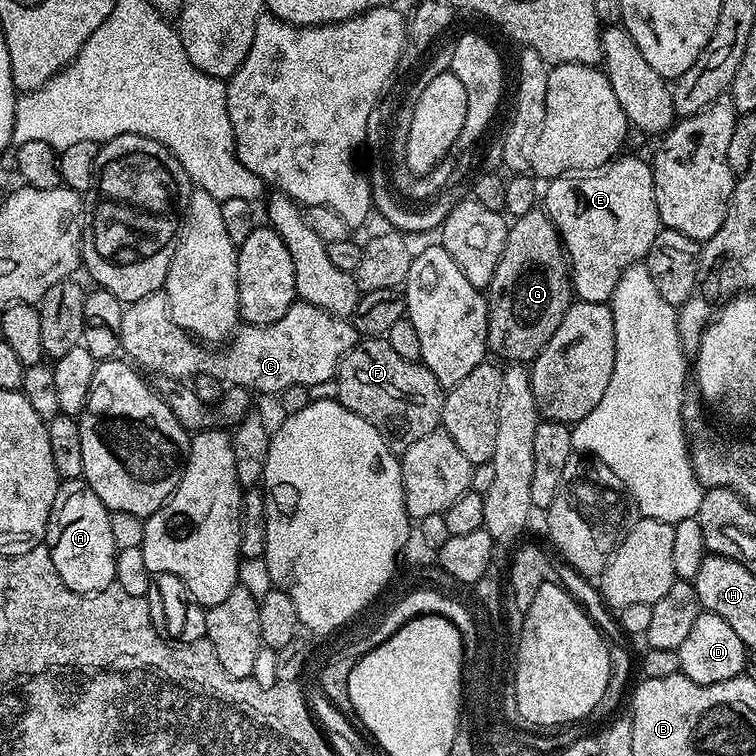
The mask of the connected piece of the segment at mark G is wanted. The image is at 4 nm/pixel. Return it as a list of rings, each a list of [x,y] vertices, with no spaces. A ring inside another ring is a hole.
[[[533,210],[515,217],[509,223],[506,246],[502,258],[498,258],[498,270],[490,278],[486,289],[488,302],[488,351],[494,357],[501,356],[504,362],[527,365],[550,342],[554,330],[566,318],[566,310],[573,304],[572,273],[568,270],[568,257],[564,255],[564,244],[560,240],[554,222],[543,210]]]

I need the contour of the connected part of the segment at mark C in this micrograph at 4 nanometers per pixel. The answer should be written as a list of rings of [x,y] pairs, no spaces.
[[[163,290],[154,294],[146,294],[146,298],[138,298],[132,304],[127,305],[121,314],[120,347],[123,355],[133,365],[143,369],[145,373],[156,372],[157,377],[168,376],[172,380],[187,381],[189,378],[195,377],[203,369],[200,367],[205,364],[208,367],[205,368],[207,375],[213,376],[214,379],[225,385],[234,388],[247,388],[256,394],[259,392],[278,394],[282,390],[286,390],[286,386],[298,386],[299,384],[311,386],[333,379],[336,371],[340,369],[342,358],[357,342],[358,333],[352,325],[351,319],[335,316],[318,306],[297,302],[290,306],[290,310],[286,310],[286,314],[282,314],[282,318],[278,318],[278,322],[244,324],[231,337],[230,343],[224,346],[229,346],[229,348],[221,347],[219,350],[209,351],[212,353],[204,360],[203,350],[205,351],[205,349],[198,346],[197,341],[187,332],[182,331],[168,315],[168,296]]]

